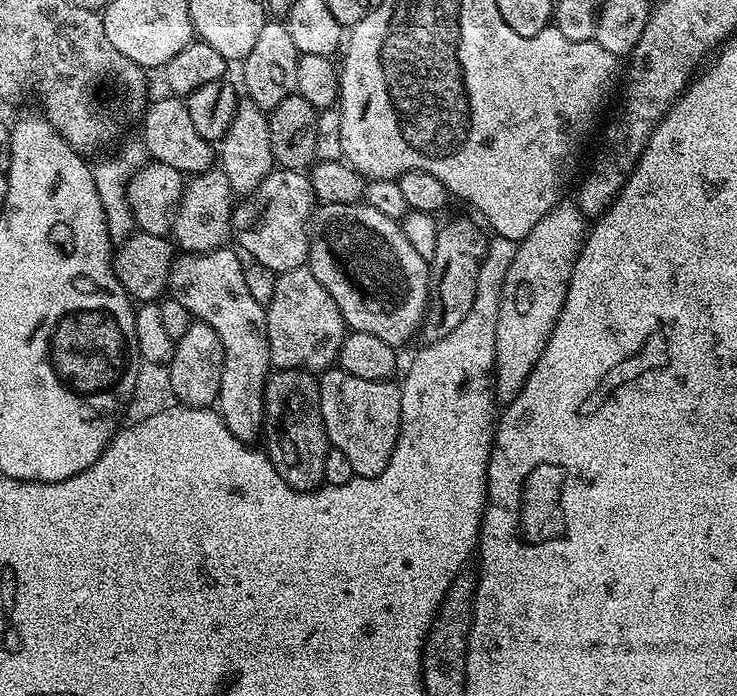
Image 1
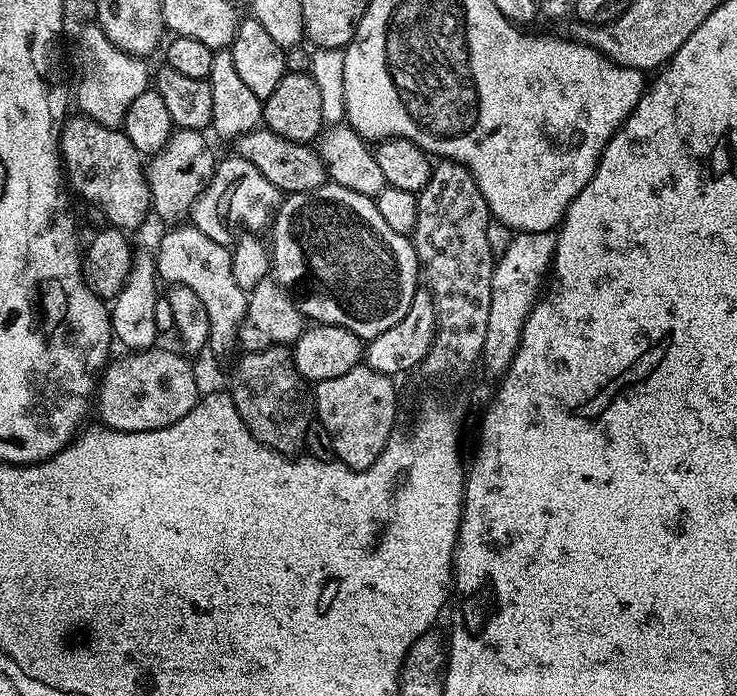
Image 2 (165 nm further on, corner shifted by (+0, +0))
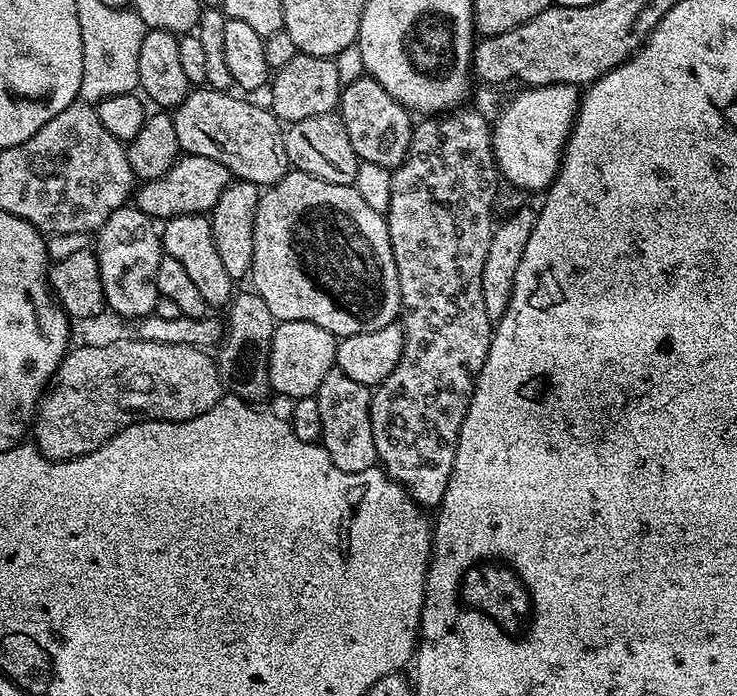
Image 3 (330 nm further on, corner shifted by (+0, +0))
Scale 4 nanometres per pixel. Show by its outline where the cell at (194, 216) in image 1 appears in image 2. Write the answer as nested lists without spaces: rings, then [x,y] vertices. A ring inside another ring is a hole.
[[[176,128],[166,146],[147,157],[144,177],[152,199],[151,211],[164,220],[172,220],[168,222],[183,221],[180,219],[191,213],[198,194],[202,194],[216,171],[218,160],[212,157],[212,148],[204,135],[201,130]]]

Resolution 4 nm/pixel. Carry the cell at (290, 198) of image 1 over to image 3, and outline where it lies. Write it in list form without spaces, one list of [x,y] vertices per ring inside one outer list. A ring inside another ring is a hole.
[[[181,155],[176,163],[165,176],[157,180],[145,180],[135,189],[134,204],[135,207],[141,208],[142,211],[163,222],[172,219],[173,216],[191,216],[193,214],[211,213],[212,207],[222,198],[222,190],[227,188],[230,183],[230,173],[222,162],[214,162],[214,158],[202,158],[201,156]]]

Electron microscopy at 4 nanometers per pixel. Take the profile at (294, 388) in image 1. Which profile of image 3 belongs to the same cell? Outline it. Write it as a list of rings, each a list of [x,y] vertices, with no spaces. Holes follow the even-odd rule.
[[[255,290],[237,291],[227,305],[226,335],[219,345],[218,371],[227,391],[240,400],[264,402],[270,396],[268,347],[278,321],[270,314],[270,306],[262,302]]]

